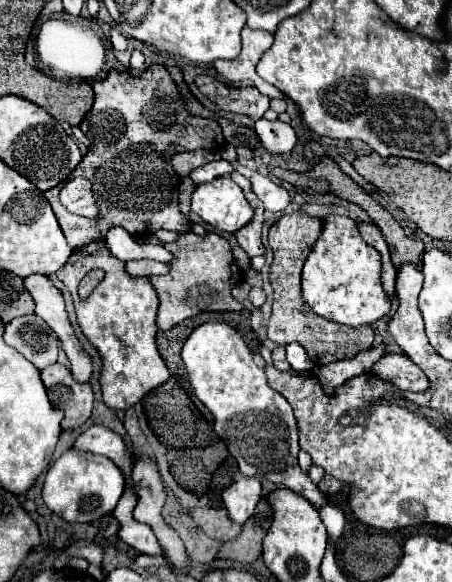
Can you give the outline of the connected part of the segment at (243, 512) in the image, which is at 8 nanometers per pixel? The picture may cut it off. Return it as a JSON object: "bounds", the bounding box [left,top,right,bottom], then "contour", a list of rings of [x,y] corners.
{"bounds":[221,479,261,525],"contour":[[[259,479],[235,481],[221,493],[221,499],[231,521],[245,525],[261,499],[261,483]]]}

